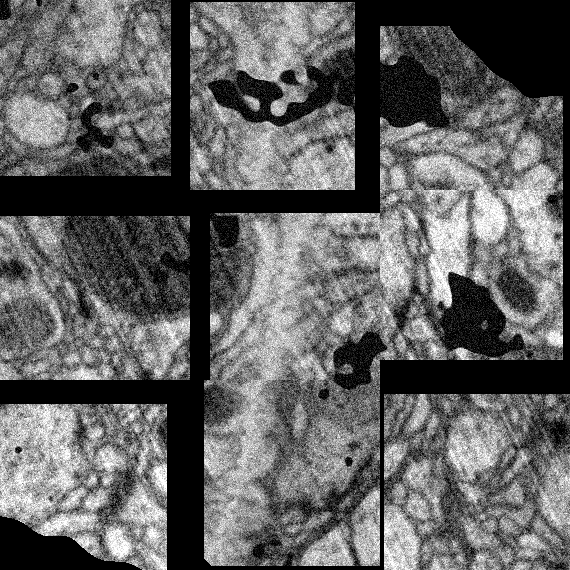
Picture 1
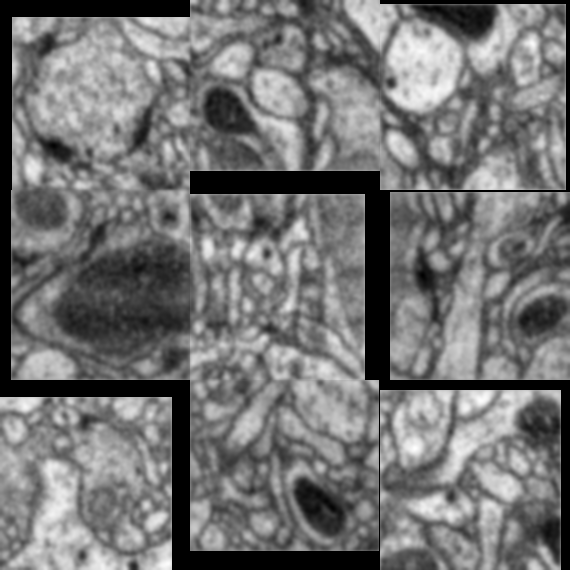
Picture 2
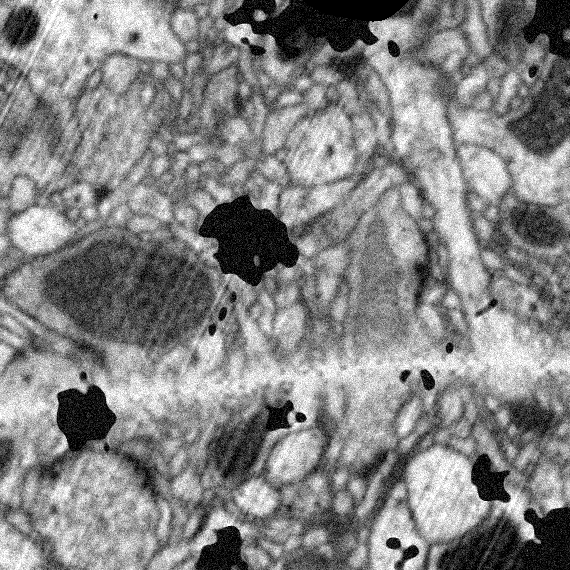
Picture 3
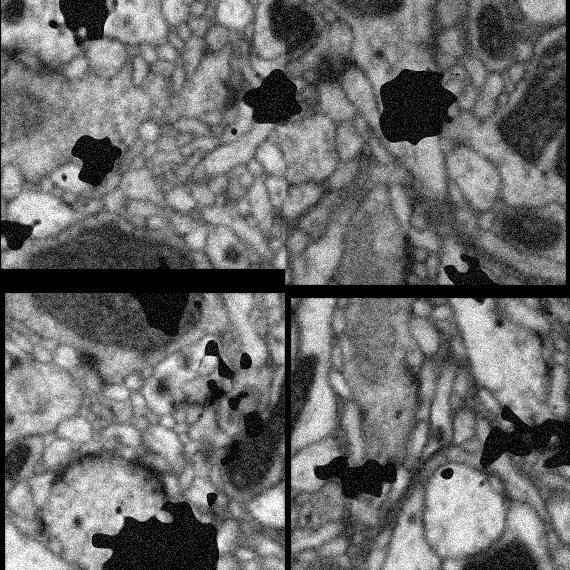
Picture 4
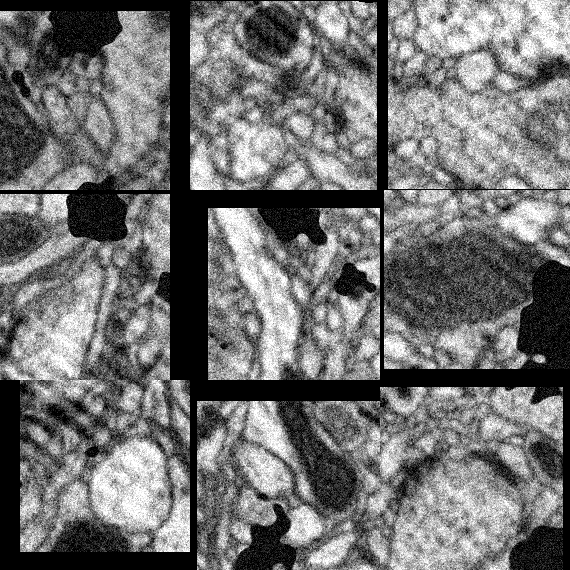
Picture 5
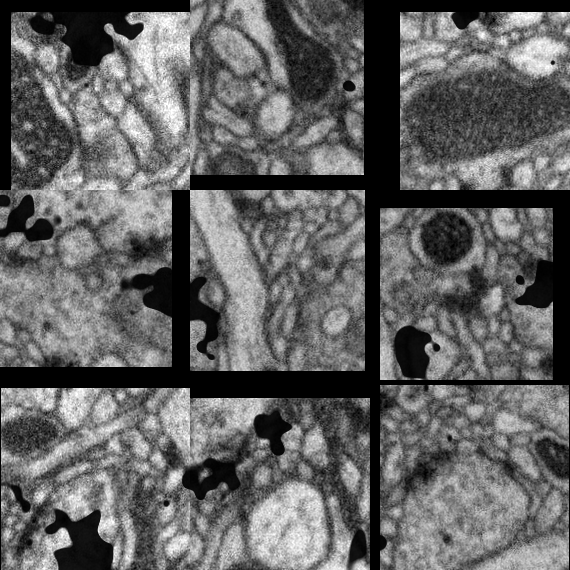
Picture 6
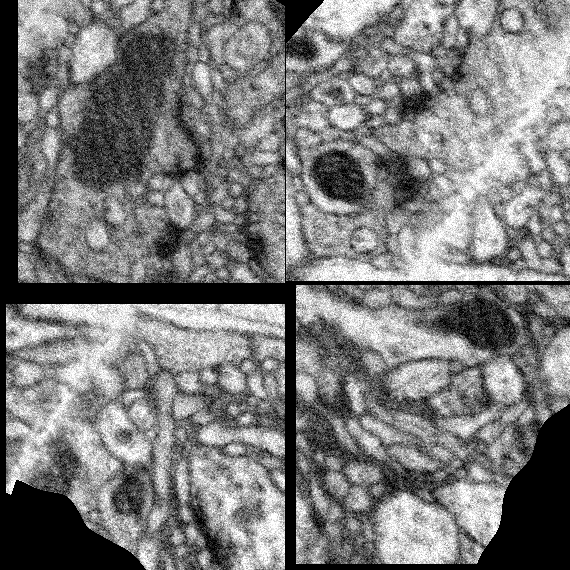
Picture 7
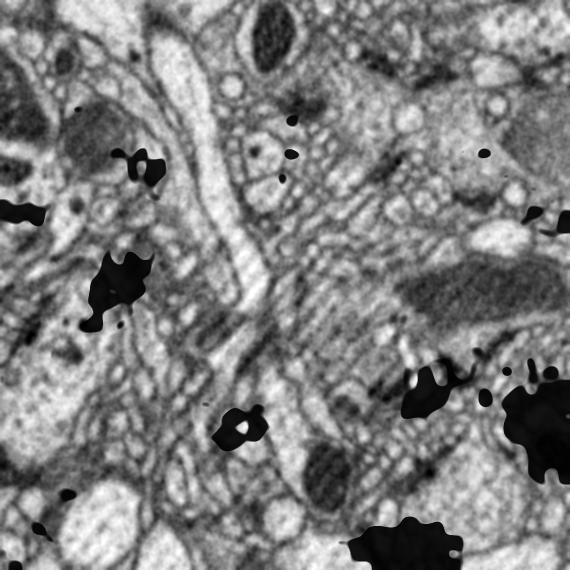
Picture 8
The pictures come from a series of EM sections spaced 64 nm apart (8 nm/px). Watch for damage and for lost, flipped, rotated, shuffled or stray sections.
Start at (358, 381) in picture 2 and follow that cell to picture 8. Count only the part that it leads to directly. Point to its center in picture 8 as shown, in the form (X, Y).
(263, 154)

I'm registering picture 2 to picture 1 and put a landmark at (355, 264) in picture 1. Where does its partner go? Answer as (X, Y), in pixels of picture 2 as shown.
(313, 354)

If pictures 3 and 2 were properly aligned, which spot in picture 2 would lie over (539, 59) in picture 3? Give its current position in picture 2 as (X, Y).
(549, 487)

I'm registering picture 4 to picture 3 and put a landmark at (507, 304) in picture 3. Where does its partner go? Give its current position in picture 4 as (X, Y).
(505, 317)

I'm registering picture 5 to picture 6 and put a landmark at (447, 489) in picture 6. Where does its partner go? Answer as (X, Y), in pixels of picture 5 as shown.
(441, 492)

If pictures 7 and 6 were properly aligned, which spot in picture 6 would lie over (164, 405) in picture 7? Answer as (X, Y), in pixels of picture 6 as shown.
(123, 423)

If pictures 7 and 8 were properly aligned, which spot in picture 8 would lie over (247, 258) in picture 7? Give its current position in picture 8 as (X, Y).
(408, 472)

